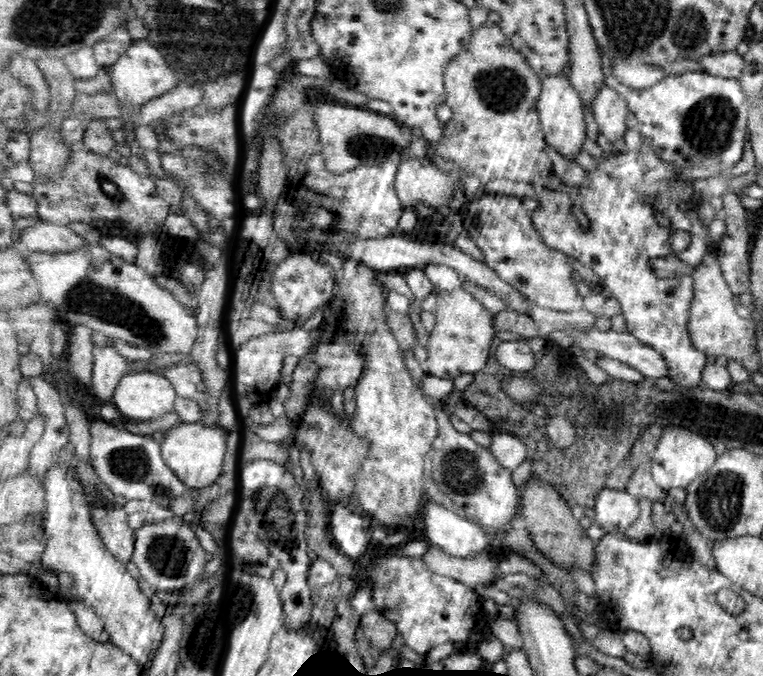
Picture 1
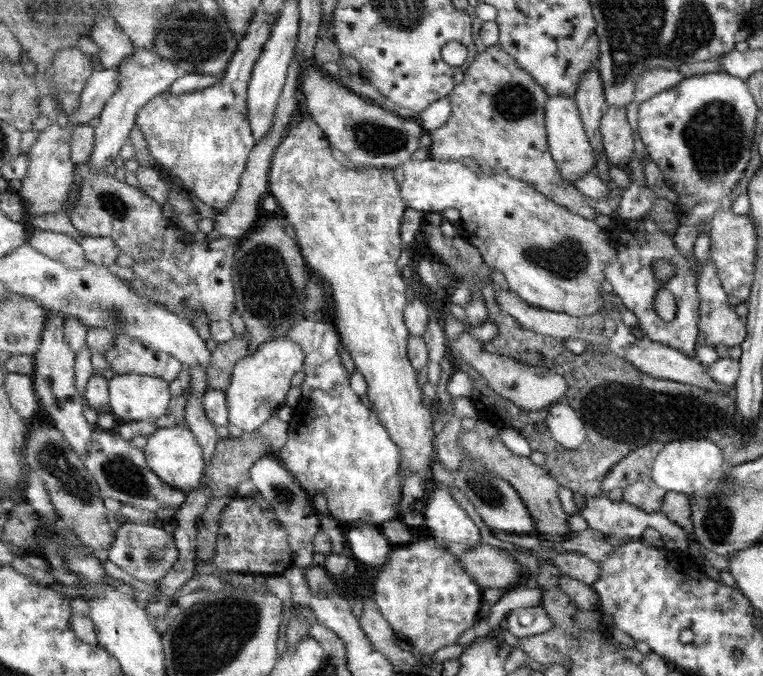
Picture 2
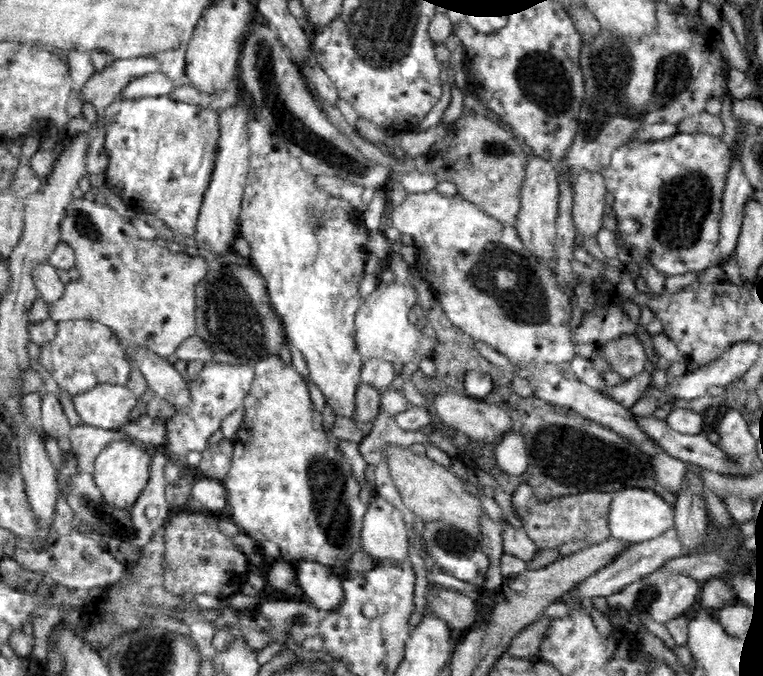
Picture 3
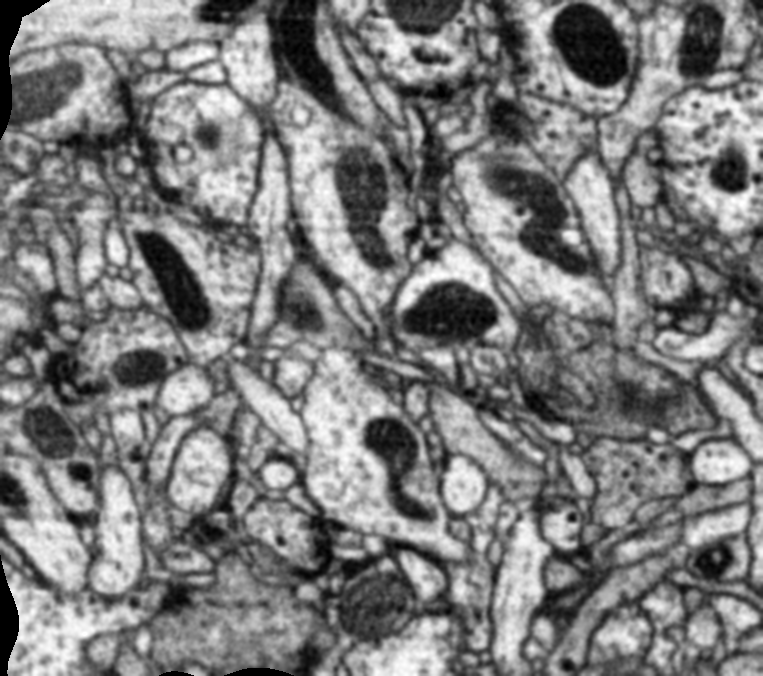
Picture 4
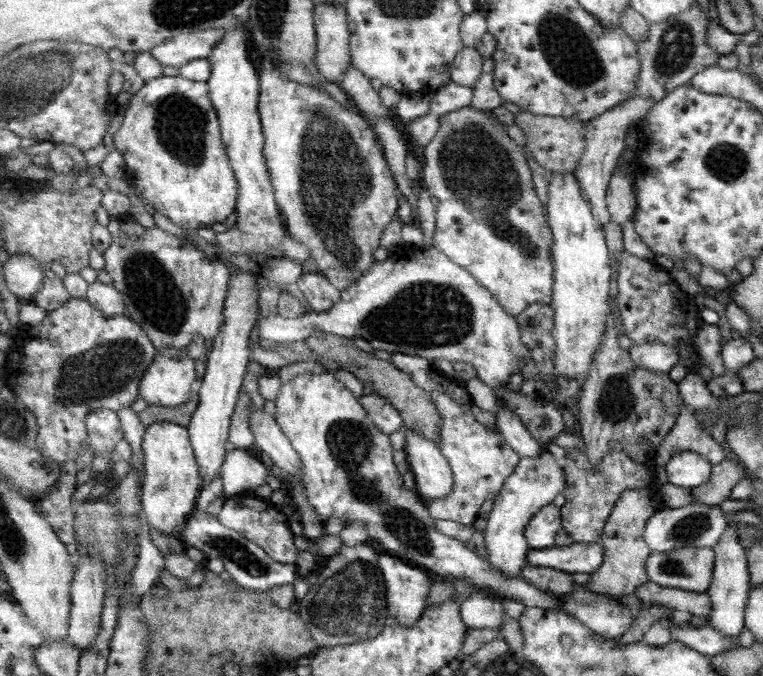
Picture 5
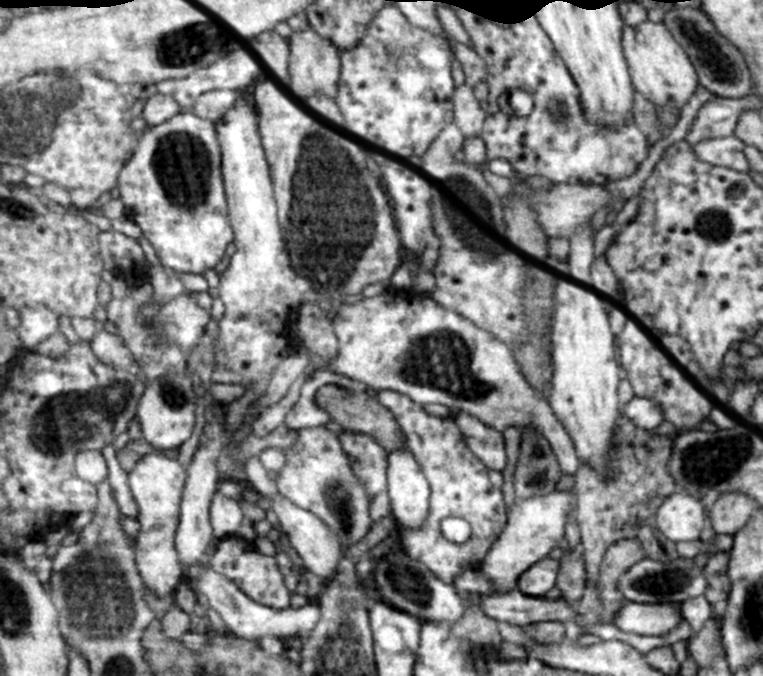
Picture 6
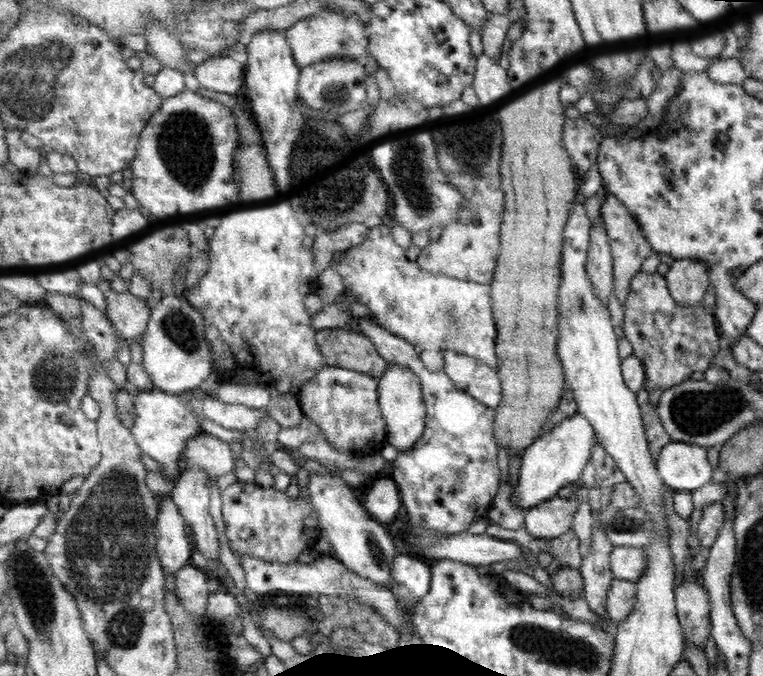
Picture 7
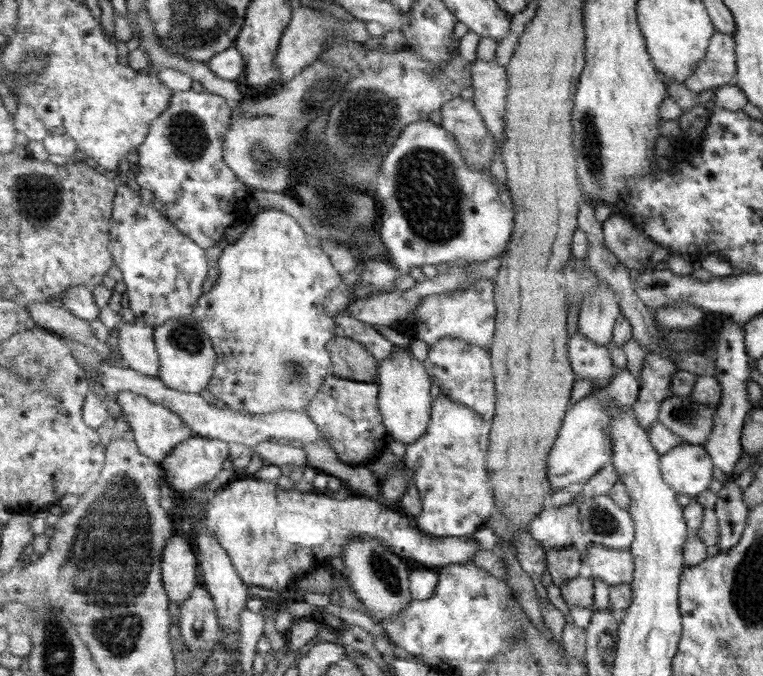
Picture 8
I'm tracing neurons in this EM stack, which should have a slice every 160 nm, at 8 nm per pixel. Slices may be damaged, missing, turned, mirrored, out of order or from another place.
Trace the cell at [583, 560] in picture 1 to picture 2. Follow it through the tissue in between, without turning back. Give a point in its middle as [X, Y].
[535, 485]

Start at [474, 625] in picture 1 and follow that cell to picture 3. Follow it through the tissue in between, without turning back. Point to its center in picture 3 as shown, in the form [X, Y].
[370, 633]

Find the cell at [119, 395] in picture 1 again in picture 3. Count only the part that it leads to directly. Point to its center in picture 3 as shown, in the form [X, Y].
[111, 407]

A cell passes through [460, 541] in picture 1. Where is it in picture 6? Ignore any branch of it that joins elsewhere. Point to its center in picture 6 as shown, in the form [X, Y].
[410, 495]

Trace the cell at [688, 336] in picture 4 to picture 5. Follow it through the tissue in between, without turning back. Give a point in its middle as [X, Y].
[657, 357]

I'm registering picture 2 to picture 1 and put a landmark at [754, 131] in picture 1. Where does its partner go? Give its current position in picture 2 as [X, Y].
[756, 131]

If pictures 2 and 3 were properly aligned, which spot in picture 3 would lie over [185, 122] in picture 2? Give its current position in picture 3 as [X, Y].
[159, 136]

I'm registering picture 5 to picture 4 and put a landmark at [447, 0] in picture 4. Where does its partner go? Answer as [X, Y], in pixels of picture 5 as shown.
[425, 0]

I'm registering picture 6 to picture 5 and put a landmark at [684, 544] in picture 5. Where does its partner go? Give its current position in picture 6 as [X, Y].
[675, 594]

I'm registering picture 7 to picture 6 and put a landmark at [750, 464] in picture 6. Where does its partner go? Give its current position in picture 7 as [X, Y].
[750, 413]

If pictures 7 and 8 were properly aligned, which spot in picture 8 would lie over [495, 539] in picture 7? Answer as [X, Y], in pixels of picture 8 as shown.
[497, 544]

